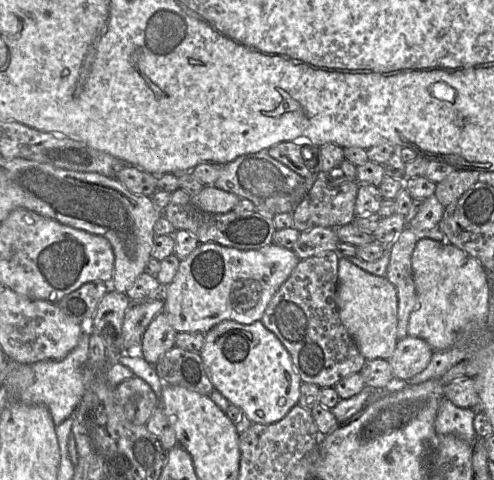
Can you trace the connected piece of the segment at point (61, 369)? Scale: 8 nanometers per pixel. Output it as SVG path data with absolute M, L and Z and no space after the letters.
M93 322L81 324L81 326L83 333L78 345L65 358L39 361L31 365L35 373L34 383L20 396L20 401L25 404L46 406L56 426L60 425L74 413L84 392L83 367L88 359Z

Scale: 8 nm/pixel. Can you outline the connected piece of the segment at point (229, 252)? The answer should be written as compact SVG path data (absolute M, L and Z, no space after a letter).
M199 243L181 260L173 281L166 286L163 311L179 332L206 334L225 320L241 324L260 321L281 285L300 258L292 249L271 243L259 250L240 250L218 243Z

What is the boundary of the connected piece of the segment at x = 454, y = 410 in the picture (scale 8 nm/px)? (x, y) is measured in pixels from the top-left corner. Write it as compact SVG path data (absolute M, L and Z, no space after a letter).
M443 398L434 423L437 435L452 434L473 445L478 438L473 427L476 411L478 410L457 407Z

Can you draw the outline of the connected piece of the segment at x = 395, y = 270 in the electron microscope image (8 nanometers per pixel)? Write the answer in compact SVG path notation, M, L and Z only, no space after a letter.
M407 225L389 247L389 264L385 277L394 285L397 292L398 340L408 336L409 316L417 306L412 270L412 253L421 239L446 242L445 234L439 228L419 230Z

